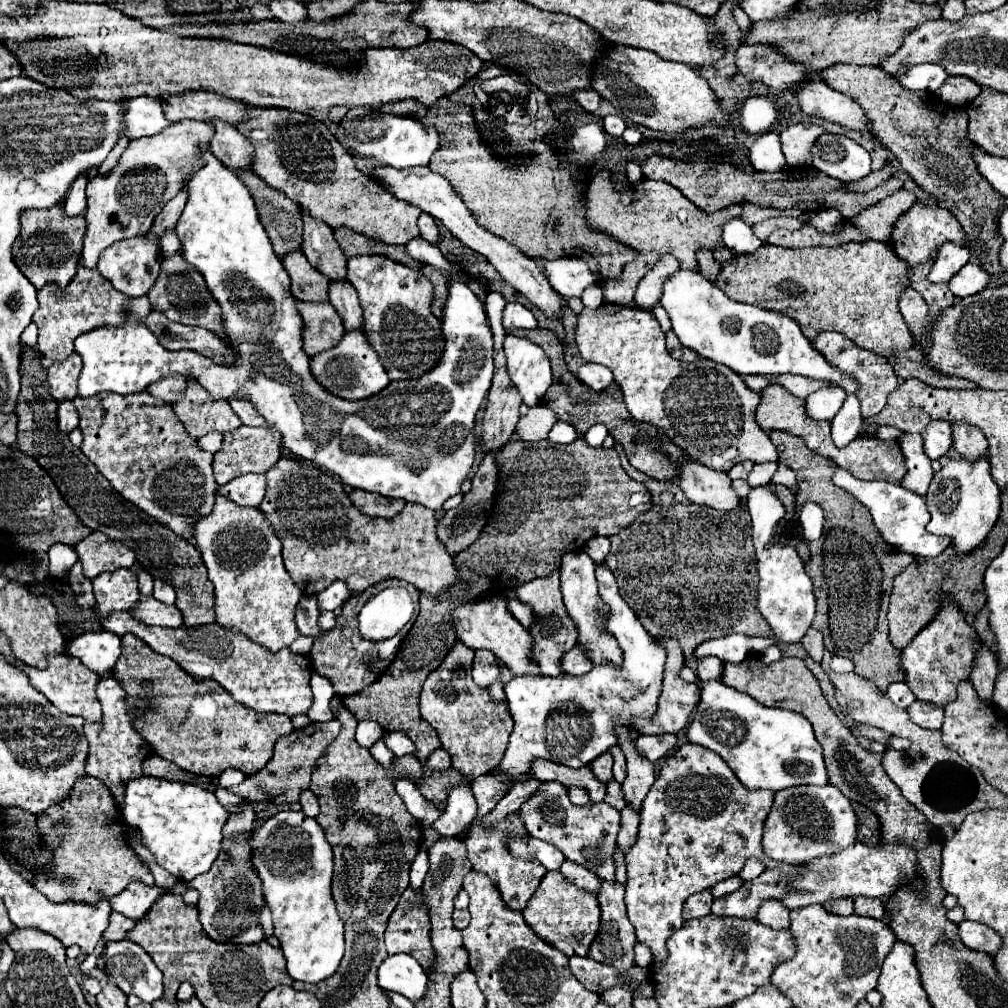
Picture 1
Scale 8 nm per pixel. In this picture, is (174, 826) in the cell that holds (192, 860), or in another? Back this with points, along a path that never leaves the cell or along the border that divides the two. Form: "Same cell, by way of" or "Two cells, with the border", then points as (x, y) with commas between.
Same cell, by way of (191, 849)

